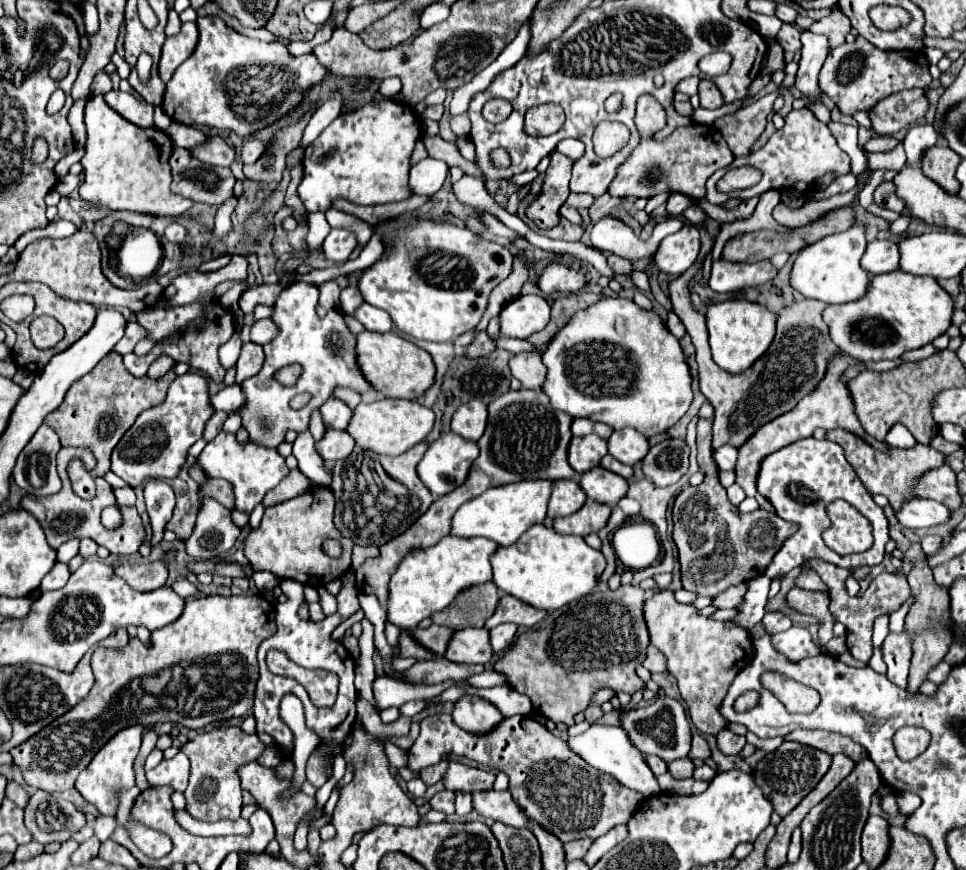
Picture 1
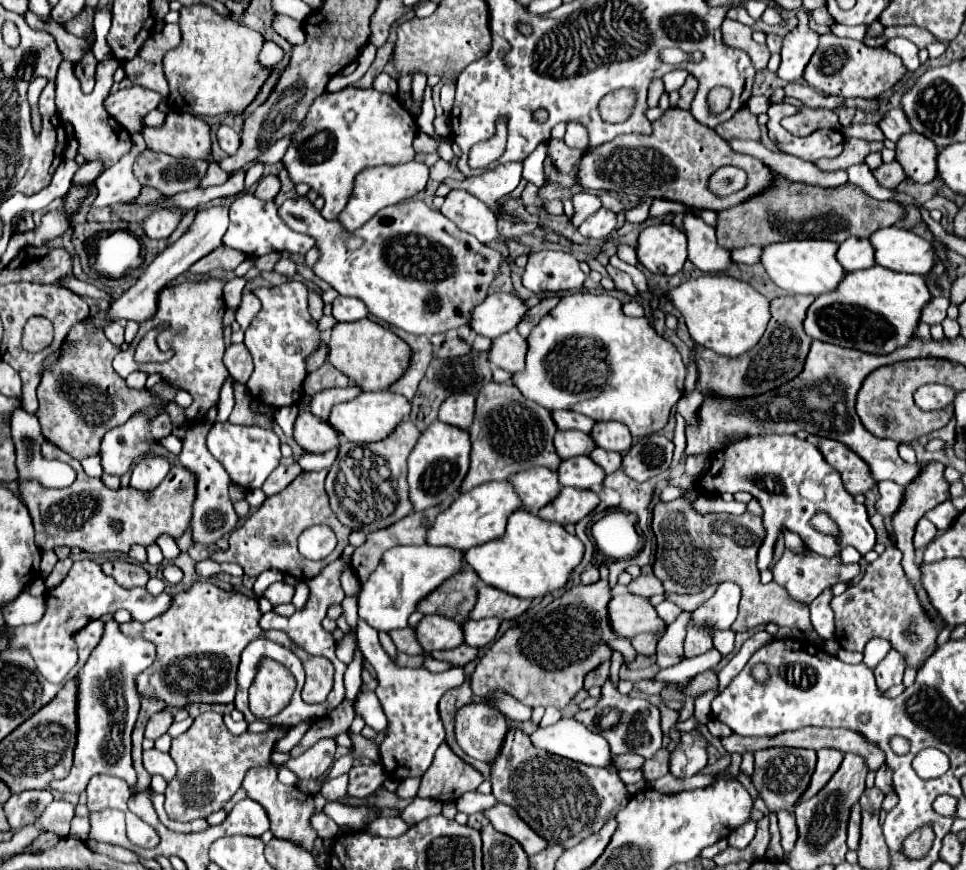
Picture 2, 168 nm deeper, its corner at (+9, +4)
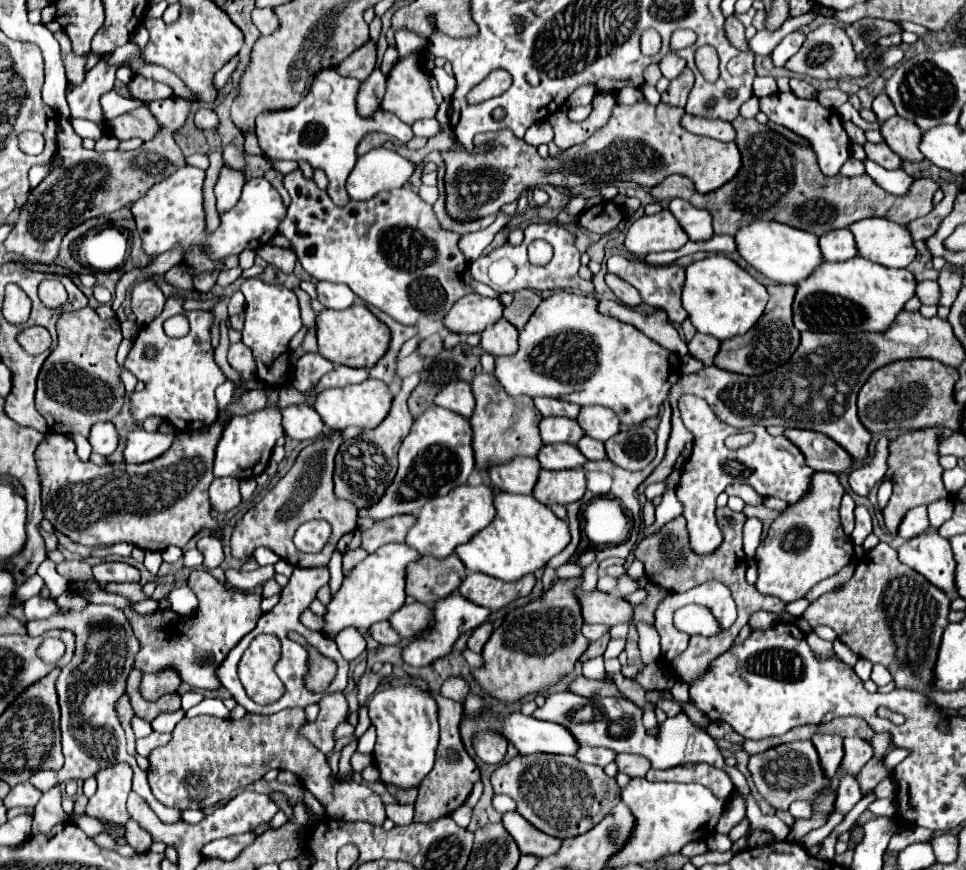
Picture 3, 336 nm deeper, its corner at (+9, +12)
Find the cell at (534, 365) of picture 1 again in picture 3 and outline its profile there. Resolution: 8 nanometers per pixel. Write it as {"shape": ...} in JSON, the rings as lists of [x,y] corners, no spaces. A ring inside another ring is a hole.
{"shape":[[[504,318],[488,326],[480,336],[482,336],[482,342],[480,342],[482,350],[492,354],[494,358],[508,356],[518,348],[518,330],[512,328],[512,324],[508,324],[508,320]]]}

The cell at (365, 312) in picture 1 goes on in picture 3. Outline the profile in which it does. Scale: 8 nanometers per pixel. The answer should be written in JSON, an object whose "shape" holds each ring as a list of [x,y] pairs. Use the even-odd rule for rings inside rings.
{"shape":[[[316,282],[316,292],[320,304],[326,308],[334,310],[344,310],[354,304],[356,294],[350,288],[344,288],[344,284],[334,284],[334,282]]]}

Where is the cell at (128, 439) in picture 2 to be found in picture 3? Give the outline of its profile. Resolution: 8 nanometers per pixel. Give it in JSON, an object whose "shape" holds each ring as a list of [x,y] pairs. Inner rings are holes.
{"shape":[[[98,422],[90,428],[88,442],[92,446],[92,452],[102,454],[102,456],[110,456],[118,446],[116,428],[110,422]]]}

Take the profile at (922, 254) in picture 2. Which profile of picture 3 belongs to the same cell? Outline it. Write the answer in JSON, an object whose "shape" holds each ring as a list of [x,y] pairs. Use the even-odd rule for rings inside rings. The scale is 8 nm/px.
{"shape":[[[864,218],[848,230],[854,234],[858,256],[886,268],[906,268],[916,256],[908,228],[888,218]]]}

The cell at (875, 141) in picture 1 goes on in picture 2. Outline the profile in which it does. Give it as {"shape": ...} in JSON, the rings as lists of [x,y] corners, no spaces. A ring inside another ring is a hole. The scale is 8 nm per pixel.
{"shape":[[[850,124],[848,128],[842,130],[842,134],[846,138],[864,138],[864,140],[880,140],[884,142],[884,134],[878,126],[872,126],[872,124]]]}

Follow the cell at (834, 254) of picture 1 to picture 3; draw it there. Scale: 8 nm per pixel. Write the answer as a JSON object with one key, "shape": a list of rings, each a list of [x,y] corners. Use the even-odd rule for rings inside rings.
{"shape":[[[756,220],[740,228],[734,240],[738,254],[752,268],[756,268],[760,274],[768,276],[778,284],[798,284],[800,280],[804,280],[804,276],[812,274],[812,268],[816,268],[816,264],[822,262],[818,236],[776,220]]]}

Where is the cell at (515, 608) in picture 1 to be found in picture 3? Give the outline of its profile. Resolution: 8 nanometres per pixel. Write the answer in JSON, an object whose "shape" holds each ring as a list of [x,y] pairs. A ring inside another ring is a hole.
{"shape":[[[468,574],[458,590],[462,590],[462,594],[474,604],[490,610],[500,610],[518,598],[528,596],[534,588],[534,582],[536,578],[532,574],[526,574],[516,582],[504,582],[488,574]]]}

